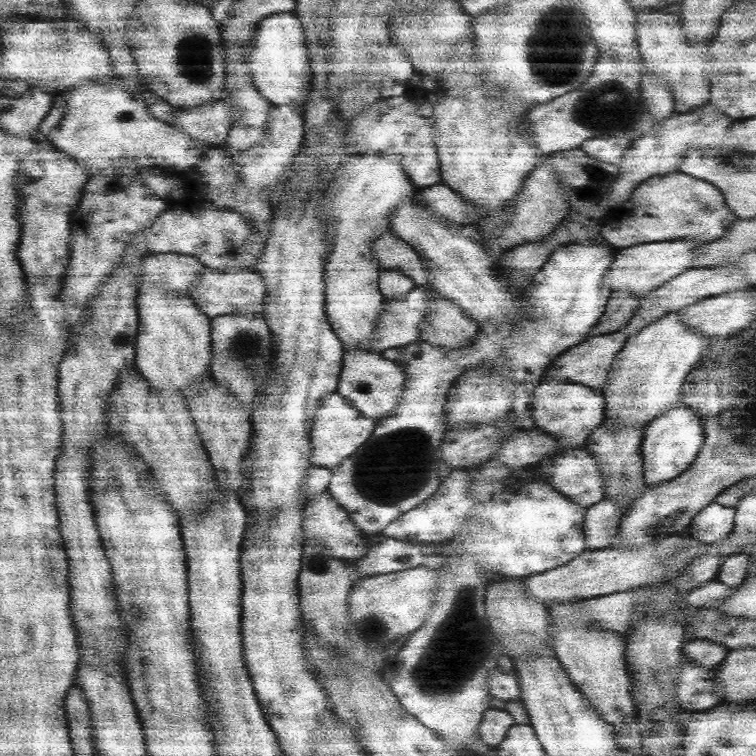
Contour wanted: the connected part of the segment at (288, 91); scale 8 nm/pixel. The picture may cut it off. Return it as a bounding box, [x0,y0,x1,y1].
[248,12,311,106]

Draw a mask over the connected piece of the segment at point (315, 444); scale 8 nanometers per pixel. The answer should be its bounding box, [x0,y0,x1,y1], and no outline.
[310,391,378,469]

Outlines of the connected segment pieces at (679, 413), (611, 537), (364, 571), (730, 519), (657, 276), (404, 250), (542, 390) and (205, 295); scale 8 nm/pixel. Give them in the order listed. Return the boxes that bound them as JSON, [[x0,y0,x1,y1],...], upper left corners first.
[[641,407,704,486],[583,499,621,550],[355,538,426,577],[689,502,735,543],[603,239,703,297],[370,232,430,284],[530,379,605,447],[189,266,264,317]]

